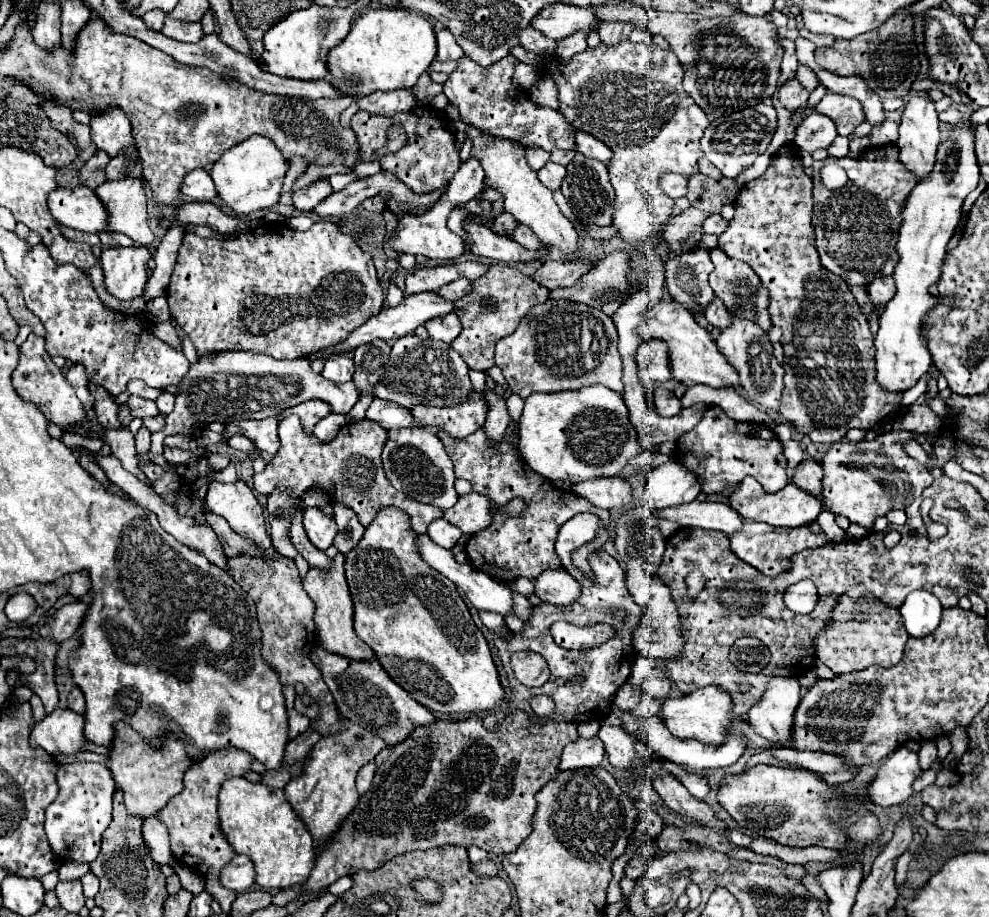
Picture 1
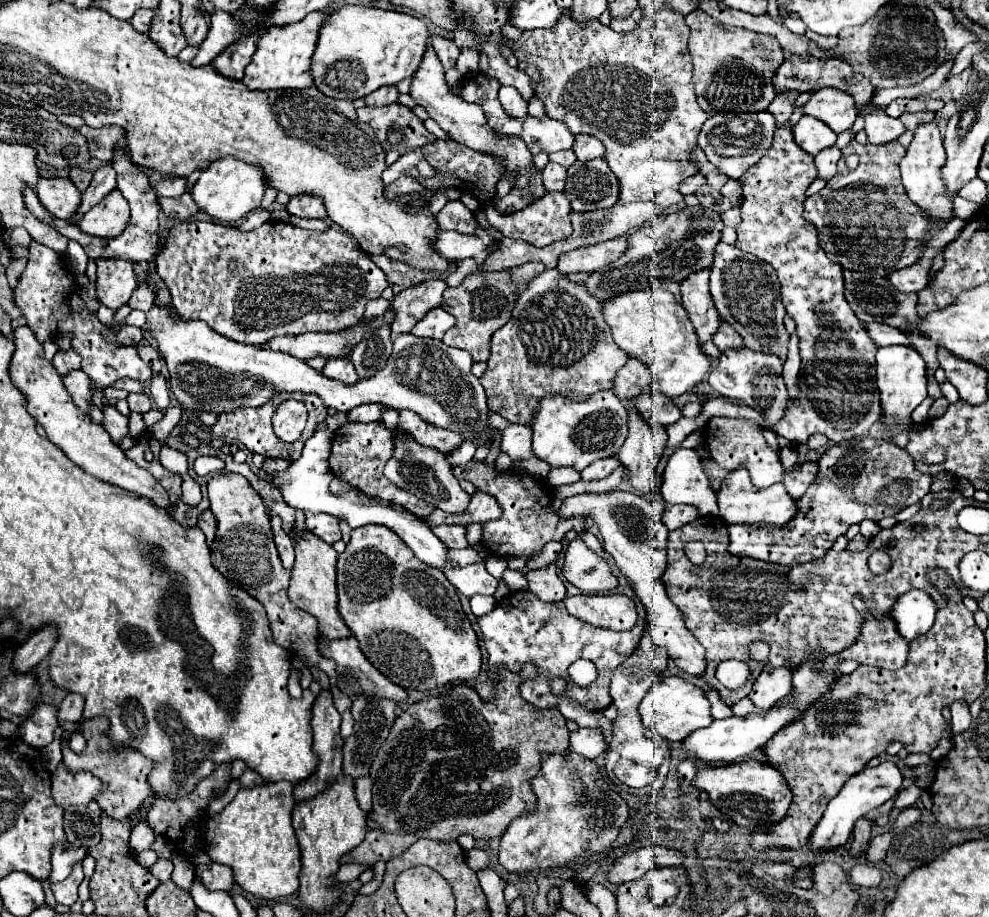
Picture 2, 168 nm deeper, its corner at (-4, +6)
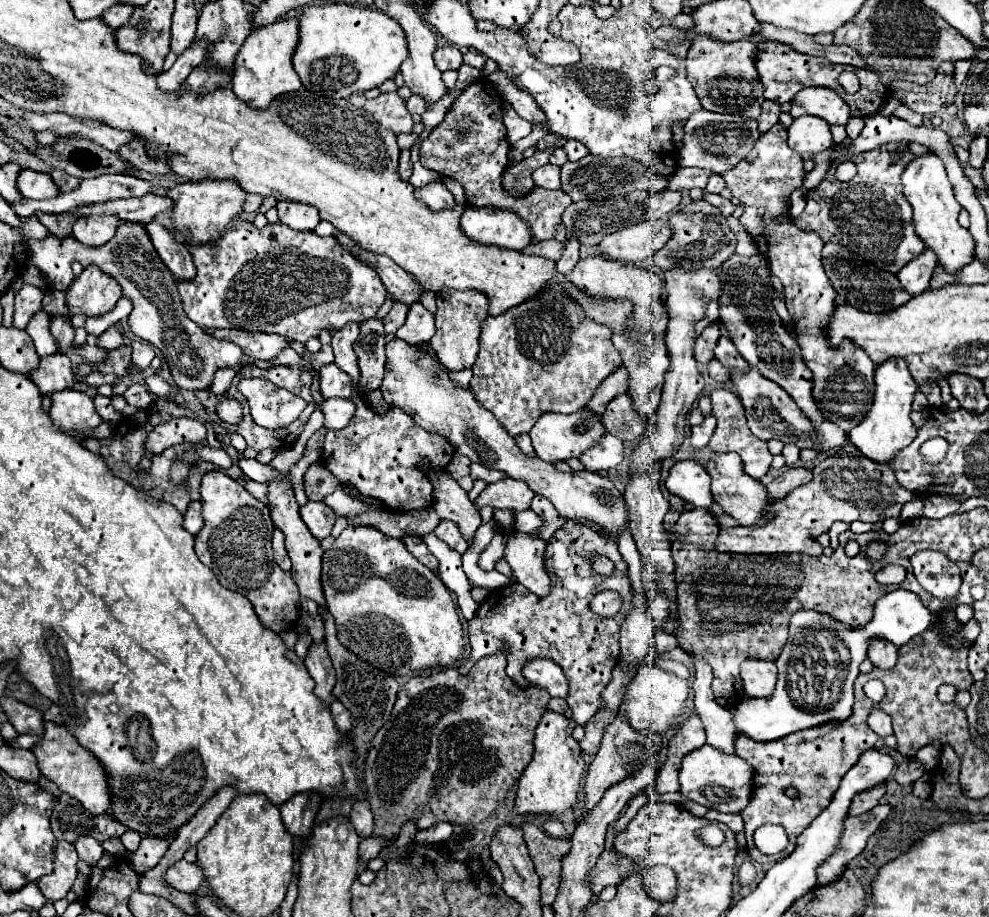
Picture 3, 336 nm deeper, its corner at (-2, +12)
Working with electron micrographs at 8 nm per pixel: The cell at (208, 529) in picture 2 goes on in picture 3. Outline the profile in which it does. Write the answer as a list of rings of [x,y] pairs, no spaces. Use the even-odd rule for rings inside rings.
[[[192,502],[188,506],[188,512],[184,514],[184,528],[190,532],[190,534],[198,534],[204,526],[204,518],[202,518],[202,502]]]

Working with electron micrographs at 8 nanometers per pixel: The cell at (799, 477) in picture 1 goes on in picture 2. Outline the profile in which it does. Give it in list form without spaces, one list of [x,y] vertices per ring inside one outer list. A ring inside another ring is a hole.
[[[804,462],[800,466],[796,466],[792,472],[788,470],[786,476],[784,476],[784,486],[786,486],[786,492],[798,500],[806,488],[814,482],[814,478],[818,476],[818,464],[816,462]]]

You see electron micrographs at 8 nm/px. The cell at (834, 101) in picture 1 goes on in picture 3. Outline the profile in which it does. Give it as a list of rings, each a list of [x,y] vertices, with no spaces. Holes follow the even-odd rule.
[[[804,88],[792,100],[792,118],[812,114],[828,124],[846,124],[850,118],[850,108],[832,88]]]

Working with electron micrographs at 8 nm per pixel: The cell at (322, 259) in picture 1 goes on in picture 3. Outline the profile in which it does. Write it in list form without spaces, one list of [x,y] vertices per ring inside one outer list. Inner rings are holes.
[[[238,220],[216,242],[216,256],[210,256],[206,244],[190,248],[194,258],[196,276],[188,282],[176,280],[182,296],[184,312],[204,330],[246,330],[246,332],[272,332],[288,336],[296,342],[306,342],[322,330],[340,330],[348,322],[364,322],[376,316],[386,300],[386,288],[374,268],[362,264],[352,256],[334,236],[322,238],[314,232],[300,232],[284,224],[266,224],[262,230],[252,222]]]

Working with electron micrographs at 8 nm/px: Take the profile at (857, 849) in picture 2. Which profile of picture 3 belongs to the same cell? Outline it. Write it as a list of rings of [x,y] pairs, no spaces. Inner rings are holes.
[[[880,786],[880,788],[870,788],[868,792],[856,796],[856,800],[852,800],[852,804],[850,804],[848,814],[850,816],[860,816],[860,814],[872,810],[880,802],[880,798],[884,796],[884,792],[886,792],[886,788]]]

